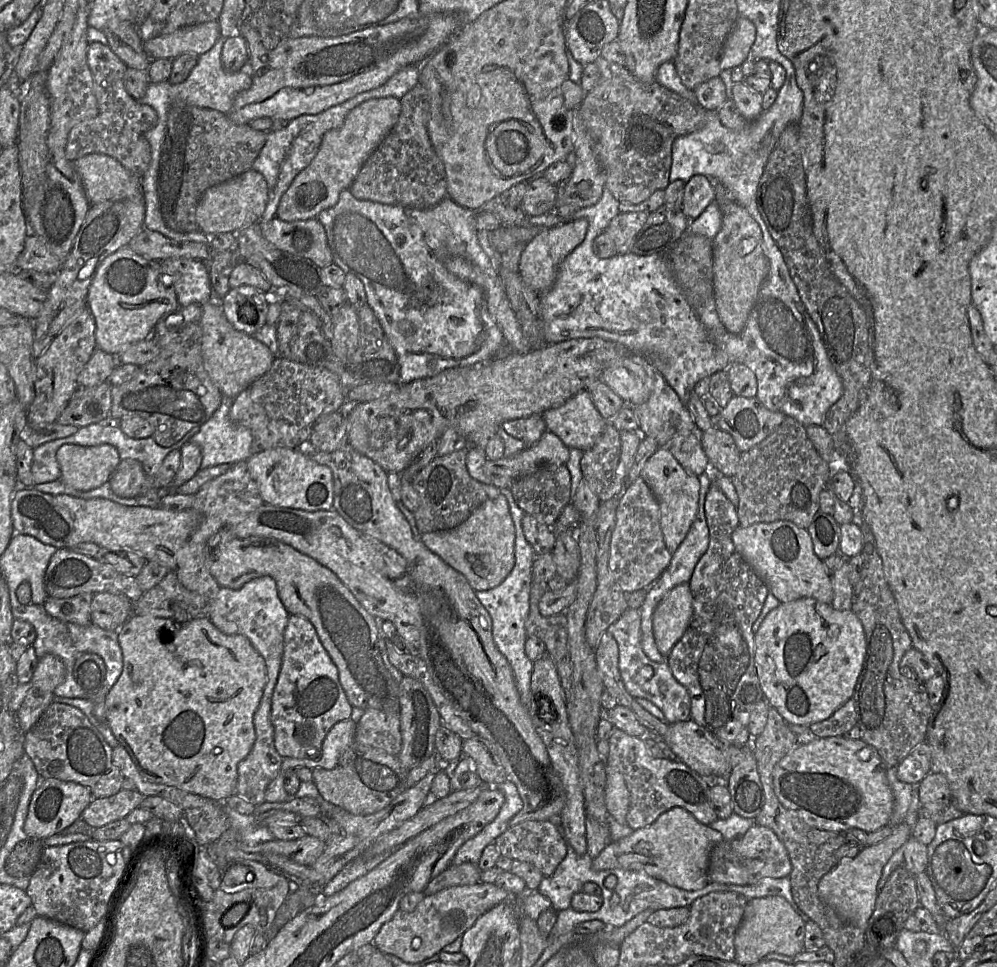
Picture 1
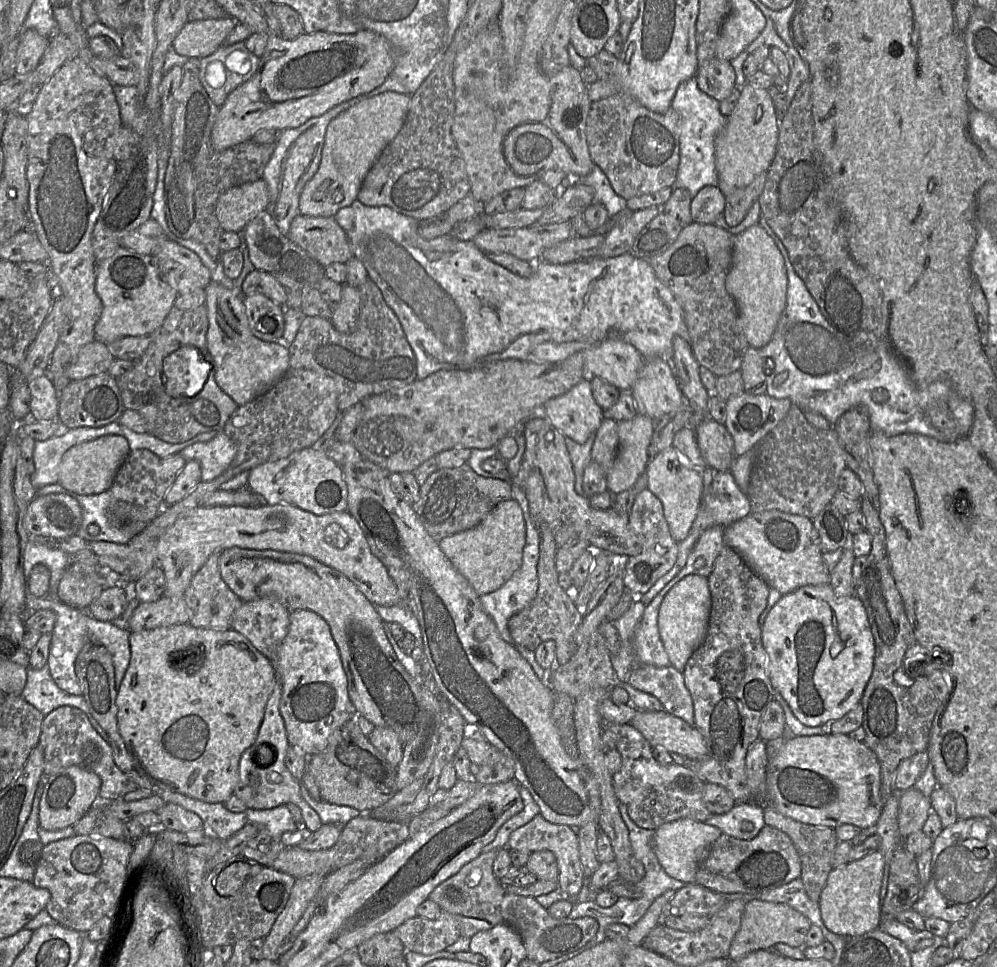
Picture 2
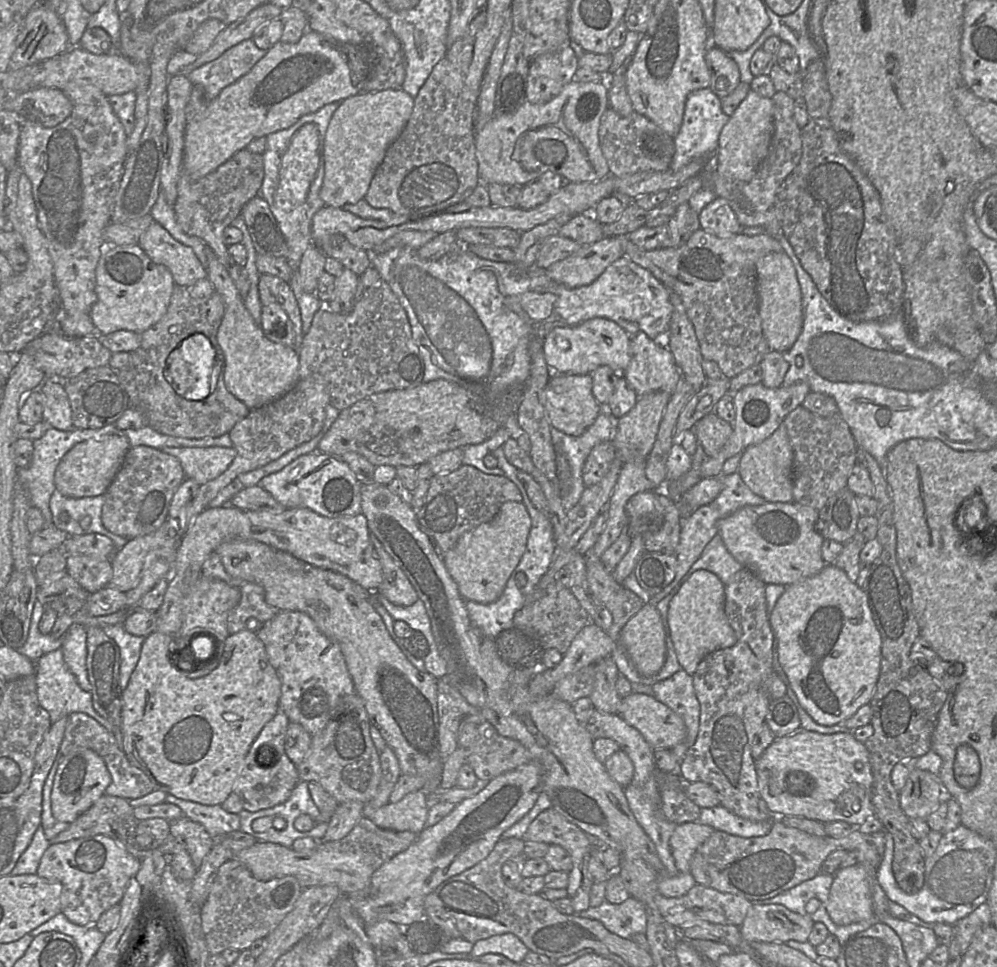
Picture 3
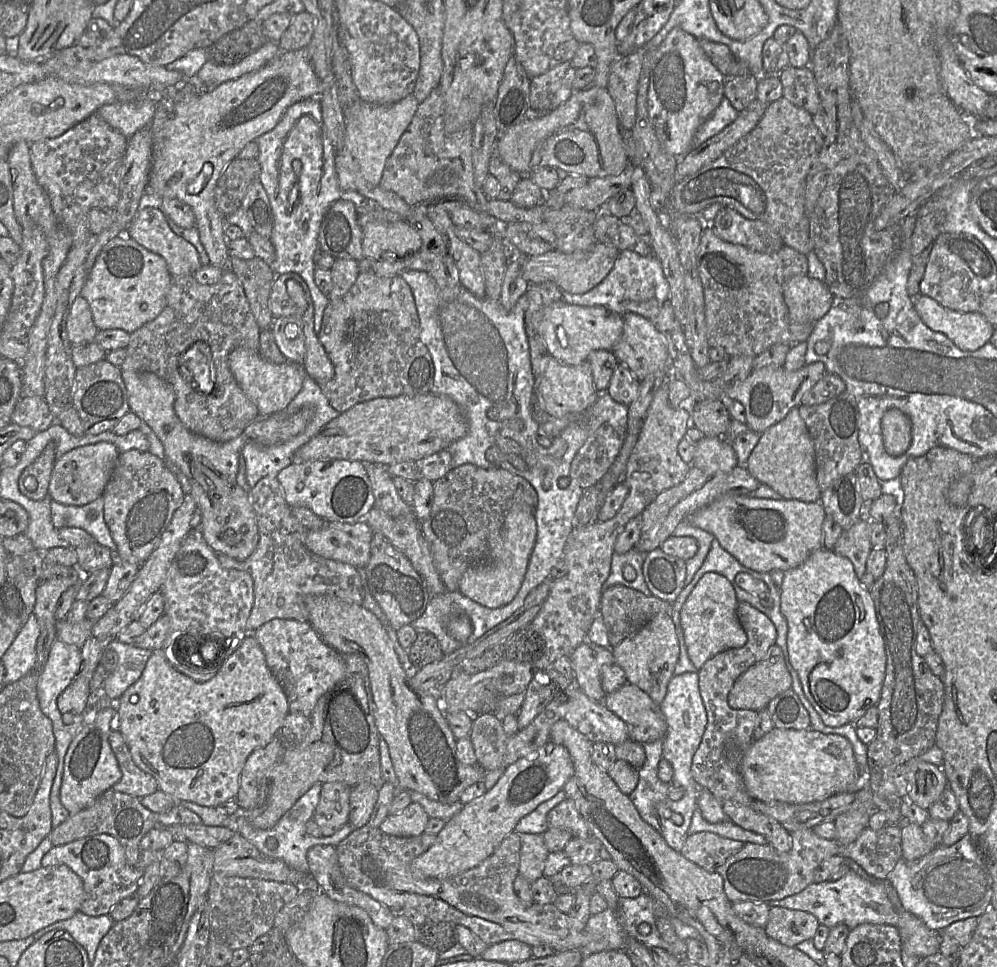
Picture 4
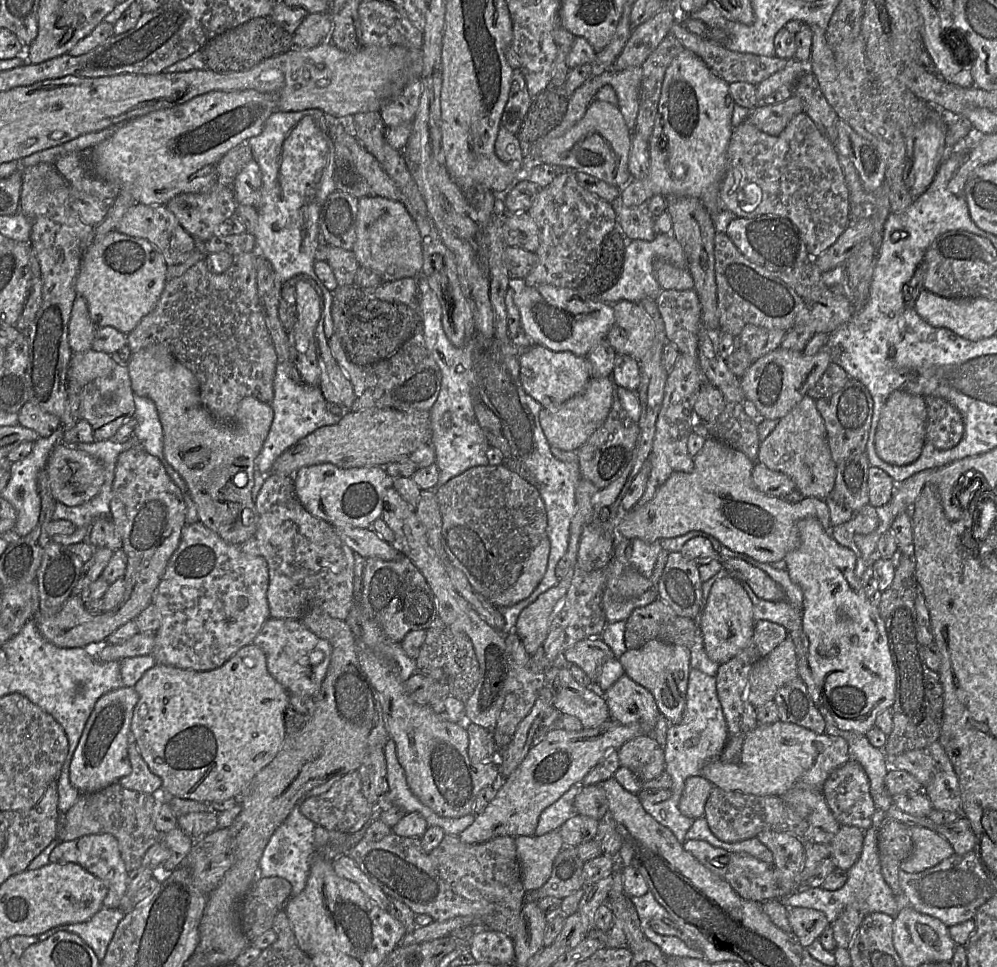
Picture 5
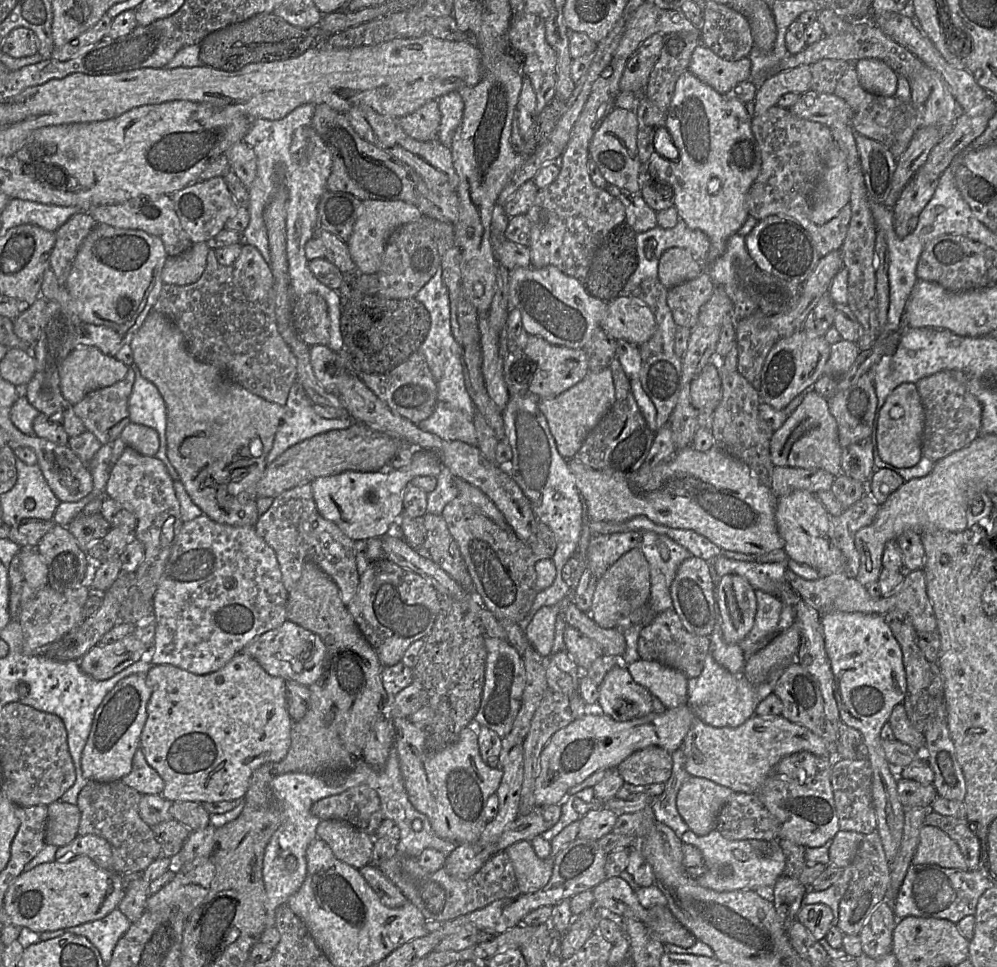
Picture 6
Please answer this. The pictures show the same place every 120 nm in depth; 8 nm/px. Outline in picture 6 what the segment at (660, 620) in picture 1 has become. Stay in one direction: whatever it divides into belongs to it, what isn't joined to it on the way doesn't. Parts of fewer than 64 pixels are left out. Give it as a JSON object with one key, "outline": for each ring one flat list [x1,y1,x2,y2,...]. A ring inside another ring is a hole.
{"outline":[[742,576,717,578,719,630,727,644,739,644,752,629,757,612,755,589]]}

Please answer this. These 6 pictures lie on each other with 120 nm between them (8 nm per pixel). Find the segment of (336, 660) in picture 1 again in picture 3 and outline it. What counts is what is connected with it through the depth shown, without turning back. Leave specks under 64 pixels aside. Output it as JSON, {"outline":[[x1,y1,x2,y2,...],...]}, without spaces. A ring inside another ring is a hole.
{"outline":[[228,539,223,541,216,549,216,552,220,555,220,559,223,563,223,566,227,573,235,579,241,579,247,582,255,583,262,586,265,590,265,600,267,604,277,608,279,611,299,611,306,613,308,616,312,618,312,620,317,625,318,629,329,639,335,642,341,649,342,654,345,658,346,666,348,672,352,678,355,692,362,698,364,701,365,709,368,713,369,720,371,725,377,727,380,731,383,739,386,744,393,750,395,753,400,767,401,774,420,776,425,779,424,788,421,789,426,793,434,792,440,788,441,776,443,771,443,760,440,756,440,746,439,746,439,718,437,712,437,680,435,677,427,673,426,671,417,670,404,656,401,649,396,645,396,643,392,640,382,618,374,609,369,599,366,599,355,591,355,583,348,577,334,572,332,570,320,568,320,567,312,567,308,571,297,572,287,569,285,566,281,565,277,560,276,549,272,547,254,541,254,540,245,540,245,539]]}

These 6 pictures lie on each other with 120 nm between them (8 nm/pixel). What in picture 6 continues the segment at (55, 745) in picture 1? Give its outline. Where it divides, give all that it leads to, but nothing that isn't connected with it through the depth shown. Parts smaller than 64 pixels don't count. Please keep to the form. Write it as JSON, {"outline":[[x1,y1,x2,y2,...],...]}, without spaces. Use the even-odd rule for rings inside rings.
{"outline":[[138,748,134,754,131,772,121,778,121,781,137,790,141,795,162,795,164,788,164,780,148,764,141,748]]}

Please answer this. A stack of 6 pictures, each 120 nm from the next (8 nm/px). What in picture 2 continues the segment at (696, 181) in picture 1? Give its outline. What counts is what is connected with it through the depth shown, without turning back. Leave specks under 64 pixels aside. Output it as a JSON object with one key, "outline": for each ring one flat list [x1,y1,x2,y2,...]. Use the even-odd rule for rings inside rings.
{"outline":[[705,186,691,200,691,216,698,224,714,224,716,218,724,213,726,199,718,186]]}

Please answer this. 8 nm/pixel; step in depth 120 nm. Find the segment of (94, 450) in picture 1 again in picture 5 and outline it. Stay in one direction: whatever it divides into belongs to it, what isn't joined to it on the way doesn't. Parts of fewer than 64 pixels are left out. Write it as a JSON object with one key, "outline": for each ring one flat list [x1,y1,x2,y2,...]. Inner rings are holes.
{"outline":[[60,443,50,453,46,473,55,501,66,506,77,506,95,497,105,480,104,468,100,461,86,452]]}

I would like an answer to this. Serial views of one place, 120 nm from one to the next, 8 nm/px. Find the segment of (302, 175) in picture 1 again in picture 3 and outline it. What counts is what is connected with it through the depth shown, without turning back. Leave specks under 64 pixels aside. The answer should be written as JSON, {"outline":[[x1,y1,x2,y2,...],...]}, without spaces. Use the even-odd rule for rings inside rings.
{"outline":[[401,88,361,92,340,102,329,122,324,141,325,172,319,191,319,197,324,206,342,208,345,204,355,204,364,199,376,169,381,164,389,146,406,126,413,106,414,98]]}

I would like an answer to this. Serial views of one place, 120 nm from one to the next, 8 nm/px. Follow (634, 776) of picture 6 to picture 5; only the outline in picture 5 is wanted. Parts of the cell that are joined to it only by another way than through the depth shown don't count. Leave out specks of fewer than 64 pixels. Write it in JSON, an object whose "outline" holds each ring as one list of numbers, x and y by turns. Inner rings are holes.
{"outline":[[651,735,624,743,618,750,619,765,631,770,641,781,649,781,665,771,664,749]]}

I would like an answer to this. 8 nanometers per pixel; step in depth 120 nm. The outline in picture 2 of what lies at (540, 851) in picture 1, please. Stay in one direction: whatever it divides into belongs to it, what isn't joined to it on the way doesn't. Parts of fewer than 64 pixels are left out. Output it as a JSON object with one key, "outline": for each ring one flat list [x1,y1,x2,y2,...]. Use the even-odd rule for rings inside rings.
{"outline":[[536,815,531,821,511,833,507,845,509,851,537,852,550,850,554,853,558,870,559,889,566,894,567,899,575,899,585,883,585,874,579,857,579,840,577,830,563,824,547,821,542,815]]}

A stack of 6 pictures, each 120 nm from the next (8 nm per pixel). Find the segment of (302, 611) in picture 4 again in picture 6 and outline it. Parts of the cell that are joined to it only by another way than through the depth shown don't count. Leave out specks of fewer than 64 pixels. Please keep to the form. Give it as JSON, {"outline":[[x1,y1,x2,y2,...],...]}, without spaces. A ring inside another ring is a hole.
{"outline":[[310,484,284,491,254,524,255,531,274,551,285,589,290,592,301,577,306,562,317,564,338,586,342,602,347,605,354,596,359,580,355,559,355,542,317,510]]}

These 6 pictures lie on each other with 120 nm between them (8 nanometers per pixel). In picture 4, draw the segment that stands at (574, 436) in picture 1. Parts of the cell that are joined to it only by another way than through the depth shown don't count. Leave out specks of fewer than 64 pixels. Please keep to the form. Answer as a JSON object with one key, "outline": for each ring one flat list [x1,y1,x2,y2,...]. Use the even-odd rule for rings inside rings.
{"outline":[[548,353,540,362,540,373,534,387,540,408,551,418,583,413,596,402,599,395,588,361,575,366,565,365]]}

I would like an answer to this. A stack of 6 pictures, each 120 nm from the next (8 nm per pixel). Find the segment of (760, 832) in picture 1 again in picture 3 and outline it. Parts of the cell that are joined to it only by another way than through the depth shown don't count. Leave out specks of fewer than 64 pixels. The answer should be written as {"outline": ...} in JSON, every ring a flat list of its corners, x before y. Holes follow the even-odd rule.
{"outline":[[776,820,765,836,741,837,721,830,714,832,696,849,690,862,690,874,697,884,743,897,752,902,773,898,821,871,827,856,837,850,855,850,858,863,876,876,885,851,885,831,862,833,856,828,843,837,816,836]]}

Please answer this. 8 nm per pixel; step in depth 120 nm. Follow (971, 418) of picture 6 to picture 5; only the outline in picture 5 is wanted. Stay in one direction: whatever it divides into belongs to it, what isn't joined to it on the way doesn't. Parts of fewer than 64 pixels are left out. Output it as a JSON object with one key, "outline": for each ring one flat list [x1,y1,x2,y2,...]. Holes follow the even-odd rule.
{"outline":[[925,397,927,409,927,426,925,441,939,450,955,447,964,434,964,422,957,408,947,400,936,397]]}

